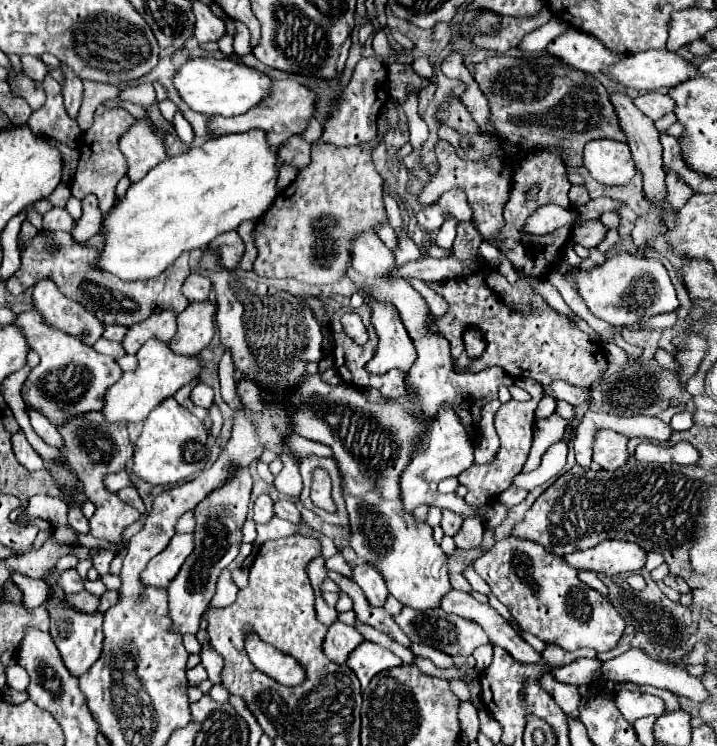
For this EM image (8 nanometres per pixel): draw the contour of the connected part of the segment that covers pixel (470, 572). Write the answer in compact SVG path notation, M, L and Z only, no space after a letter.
M467 568L465 570L465 574L463 574L467 580L469 580L469 584L471 584L471 588L475 590L475 592L481 592L481 594L491 594L491 588L487 586L487 582L473 570L473 568Z

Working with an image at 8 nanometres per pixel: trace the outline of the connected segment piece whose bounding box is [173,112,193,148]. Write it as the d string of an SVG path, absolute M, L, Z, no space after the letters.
M177 112L177 114L175 114L173 126L175 126L175 130L177 130L177 134L179 134L181 142L189 148L189 146L191 146L191 142L193 142L193 130L191 130L189 122L183 118L183 114L181 114L181 112Z

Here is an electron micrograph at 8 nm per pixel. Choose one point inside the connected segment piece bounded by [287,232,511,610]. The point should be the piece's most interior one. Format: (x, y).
(372, 443)

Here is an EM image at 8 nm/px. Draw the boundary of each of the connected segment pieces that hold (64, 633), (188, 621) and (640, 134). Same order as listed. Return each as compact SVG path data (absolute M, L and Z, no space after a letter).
M47 578L47 584L49 584L49 590L51 590L51 600L45 604L51 610L51 630L49 632L51 632L51 636L55 640L55 646L61 652L63 662L67 664L67 670L71 672L71 676L79 678L101 656L101 648L103 648L103 630L101 630L101 626L103 626L103 614L97 614L97 612L95 614L83 614L83 612L73 610L63 600L65 594L57 588L55 580Z
M245 468L239 470L225 486L209 494L197 508L197 526L195 526L195 550L181 566L177 578L169 584L169 616L171 616L171 632L177 634L197 634L203 612L207 610L219 574L237 558L241 544L241 528L249 514L251 502L251 474Z
M613 94L611 96L611 102L615 106L615 112L617 112L617 118L619 118L619 124L621 124L621 130L623 134L627 136L627 144L631 148L631 154L633 154L633 160L635 160L635 166L643 172L643 190L647 196L655 196L663 208L663 214L665 214L665 224L667 228L671 228L673 220L675 220L675 214L667 212L667 202L665 202L665 196L667 196L667 190L665 190L665 172L661 168L661 142L659 142L659 132L657 128L653 126L653 120L643 116L643 112L639 112L639 108L633 104L633 100L625 94Z

